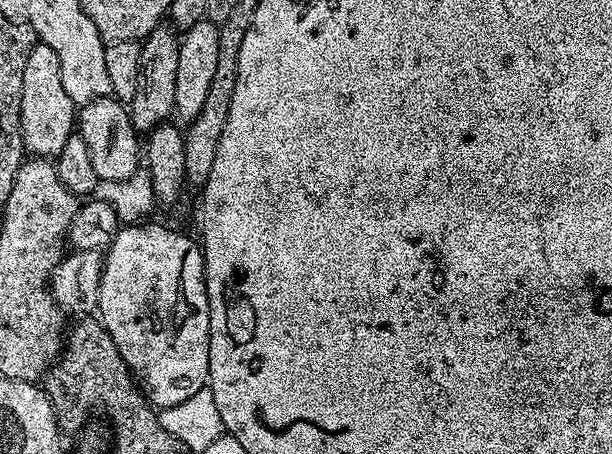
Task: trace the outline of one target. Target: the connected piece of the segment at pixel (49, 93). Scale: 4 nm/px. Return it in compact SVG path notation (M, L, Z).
M37 41L34 42L31 53L27 53L27 65L23 65L23 93L21 94L21 146L30 156L33 157L56 157L63 149L63 145L67 145L67 137L75 134L75 104L71 101L71 97L67 97L67 89L63 89L63 73L59 73L59 57L55 54L55 49L51 49L51 45Z

